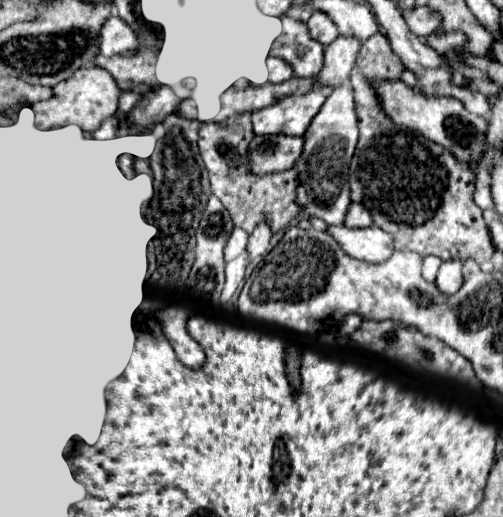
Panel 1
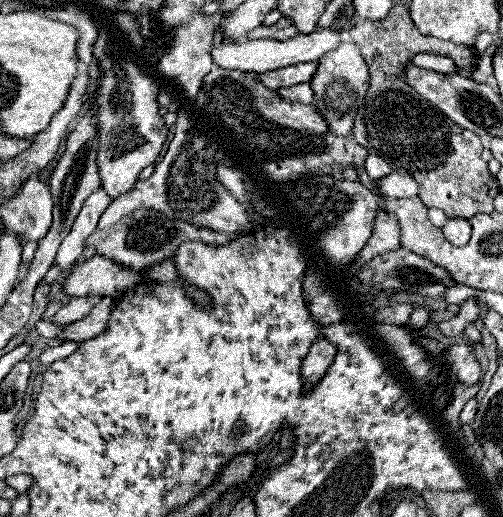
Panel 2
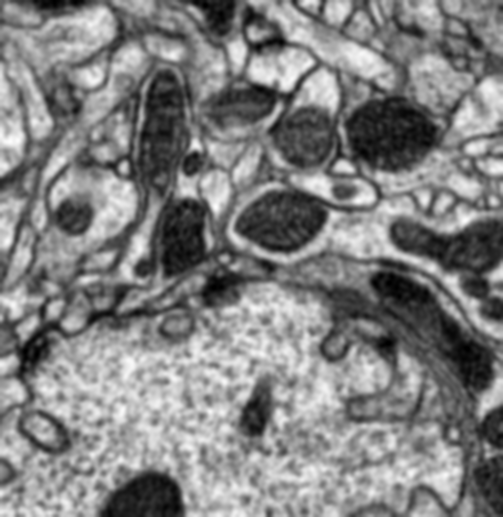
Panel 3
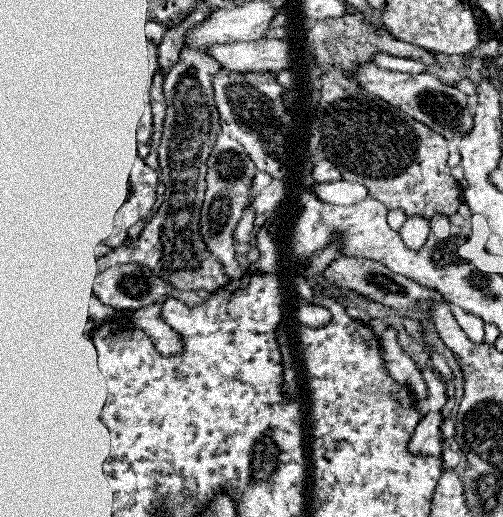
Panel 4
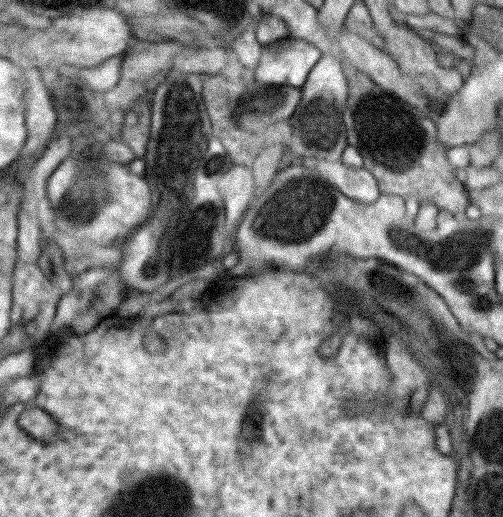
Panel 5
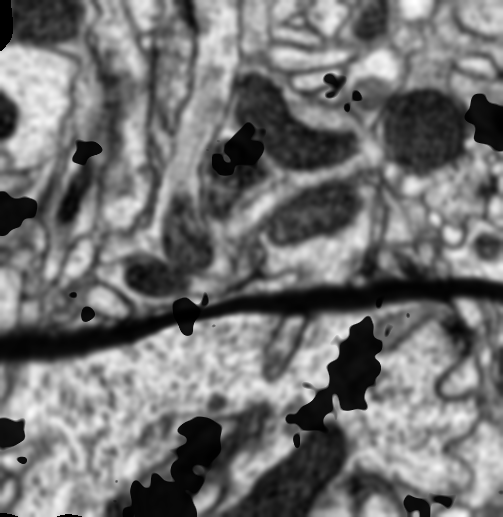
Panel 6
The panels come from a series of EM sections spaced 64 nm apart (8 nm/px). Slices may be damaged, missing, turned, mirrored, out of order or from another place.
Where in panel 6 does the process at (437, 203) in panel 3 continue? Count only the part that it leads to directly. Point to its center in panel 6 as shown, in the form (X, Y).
(452, 235)

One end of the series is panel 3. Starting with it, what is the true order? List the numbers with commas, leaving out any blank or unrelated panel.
3, 5, 1, 4, 2, 6

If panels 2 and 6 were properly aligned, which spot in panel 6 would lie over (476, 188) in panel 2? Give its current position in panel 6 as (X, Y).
(474, 188)

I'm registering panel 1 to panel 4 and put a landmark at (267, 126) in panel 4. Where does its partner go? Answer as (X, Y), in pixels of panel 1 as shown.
(248, 181)

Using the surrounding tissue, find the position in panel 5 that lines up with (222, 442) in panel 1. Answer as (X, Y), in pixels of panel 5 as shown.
(180, 419)

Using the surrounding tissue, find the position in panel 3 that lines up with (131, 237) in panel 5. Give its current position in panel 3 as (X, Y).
(124, 237)

